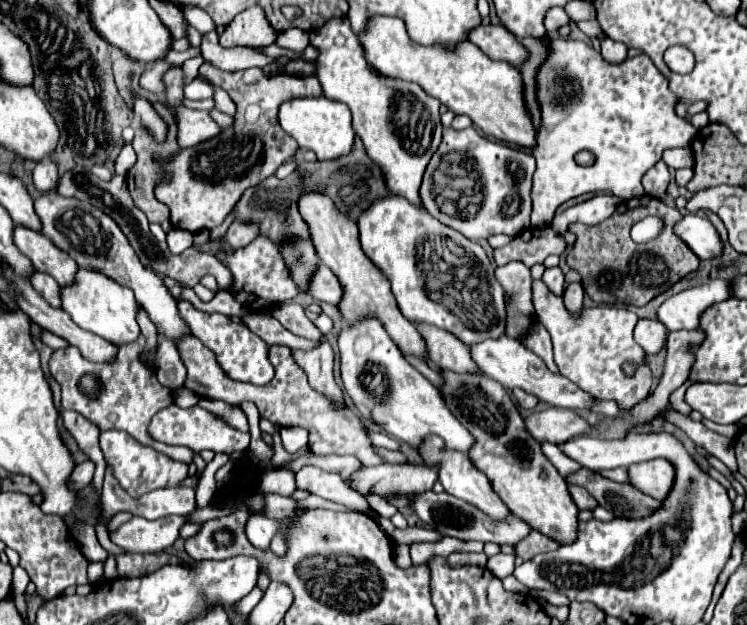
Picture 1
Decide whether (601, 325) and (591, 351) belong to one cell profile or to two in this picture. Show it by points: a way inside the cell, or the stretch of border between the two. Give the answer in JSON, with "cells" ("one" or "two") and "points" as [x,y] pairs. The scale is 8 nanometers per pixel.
{"cells":"one","points":[[584,329]]}

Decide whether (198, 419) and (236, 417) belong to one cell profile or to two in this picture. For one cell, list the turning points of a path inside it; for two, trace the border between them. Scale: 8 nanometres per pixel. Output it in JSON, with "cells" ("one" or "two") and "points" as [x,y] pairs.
{"cells":"two","points":[[197,405],[223,420],[228,426],[242,432],[249,432]]}

